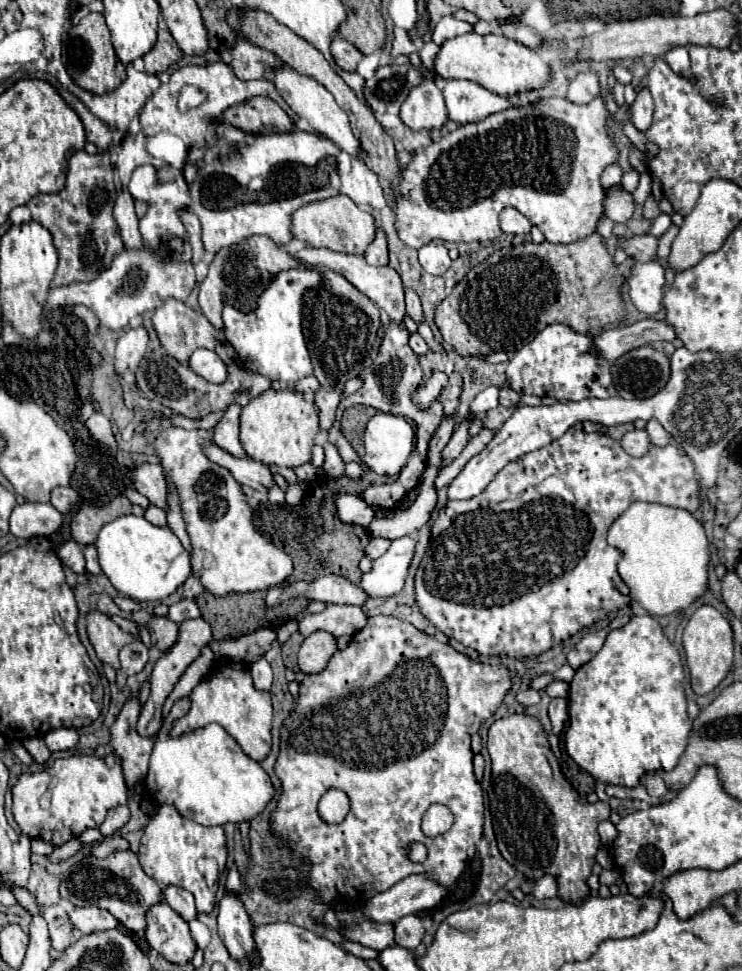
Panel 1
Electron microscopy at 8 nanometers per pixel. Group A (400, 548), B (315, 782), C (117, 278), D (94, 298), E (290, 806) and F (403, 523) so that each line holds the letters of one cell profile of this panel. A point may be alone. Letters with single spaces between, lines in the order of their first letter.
A
B E
C D
F

